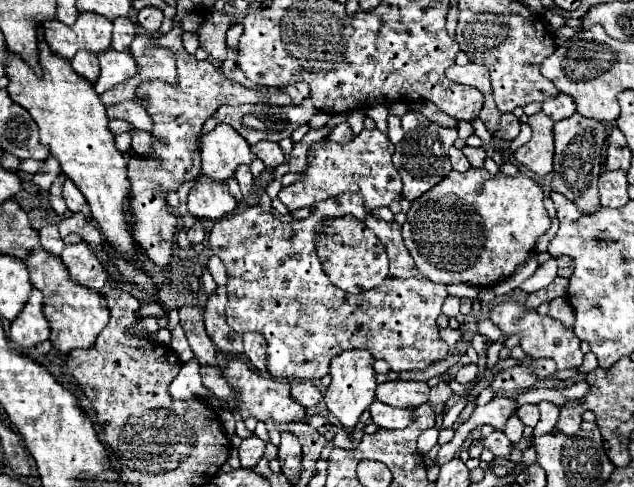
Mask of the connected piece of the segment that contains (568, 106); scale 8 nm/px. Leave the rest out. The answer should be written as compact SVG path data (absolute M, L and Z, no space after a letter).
M560 92L558 96L554 96L550 100L544 100L542 112L548 114L554 122L558 122L558 120L564 120L564 118L572 116L576 112L576 104L574 104L572 96L566 96L566 94Z

